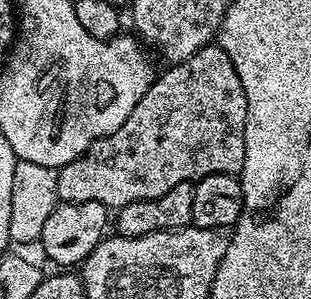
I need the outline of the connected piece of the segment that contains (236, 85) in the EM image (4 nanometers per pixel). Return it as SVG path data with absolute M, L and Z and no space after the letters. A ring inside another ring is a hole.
M213 42L165 69L114 134L98 138L74 162L57 171L57 201L102 202L115 210L130 202L162 198L166 190L210 174L236 176L244 169L248 103L230 54Z

